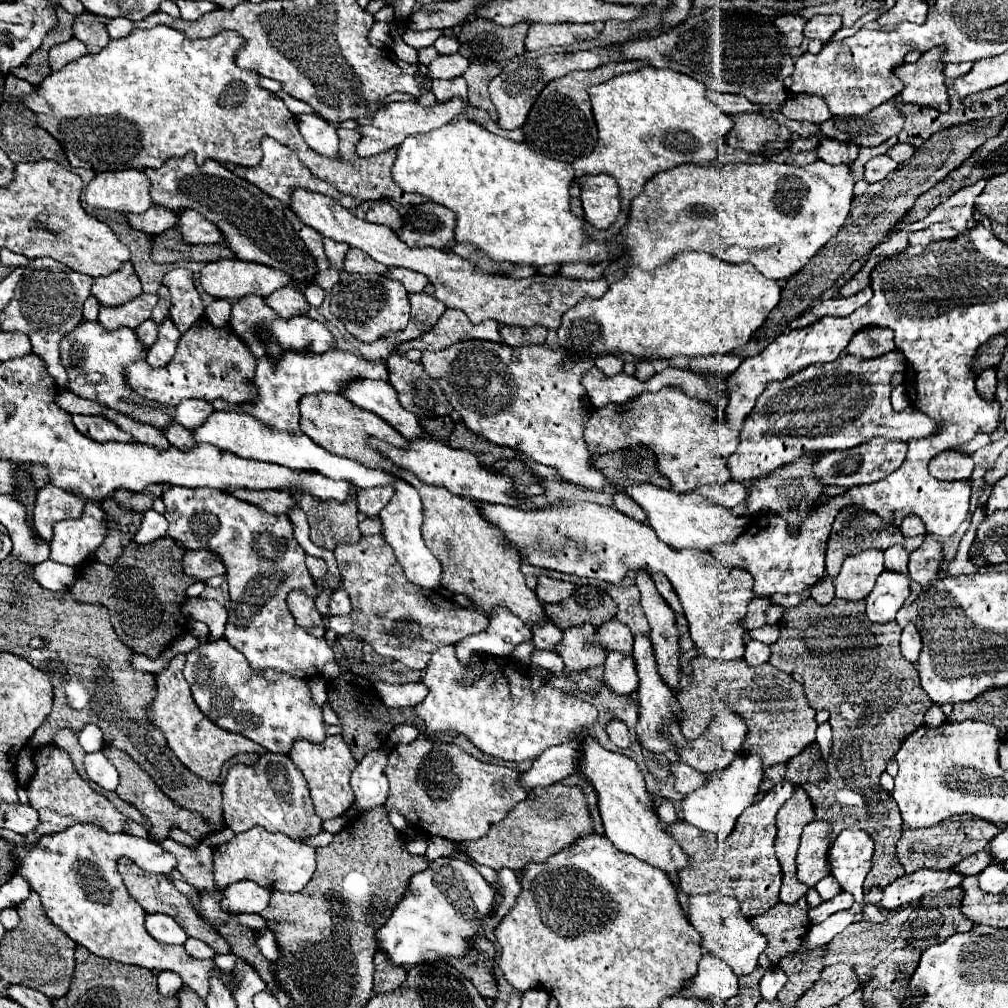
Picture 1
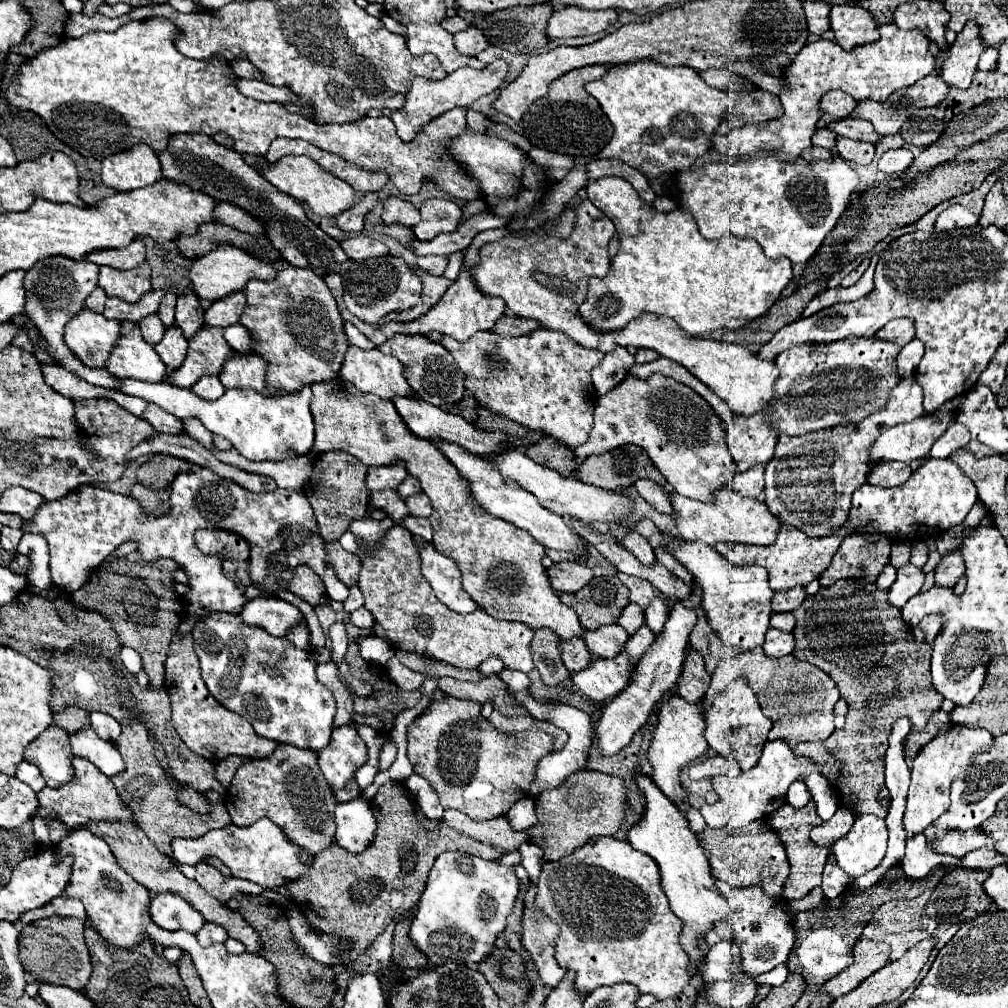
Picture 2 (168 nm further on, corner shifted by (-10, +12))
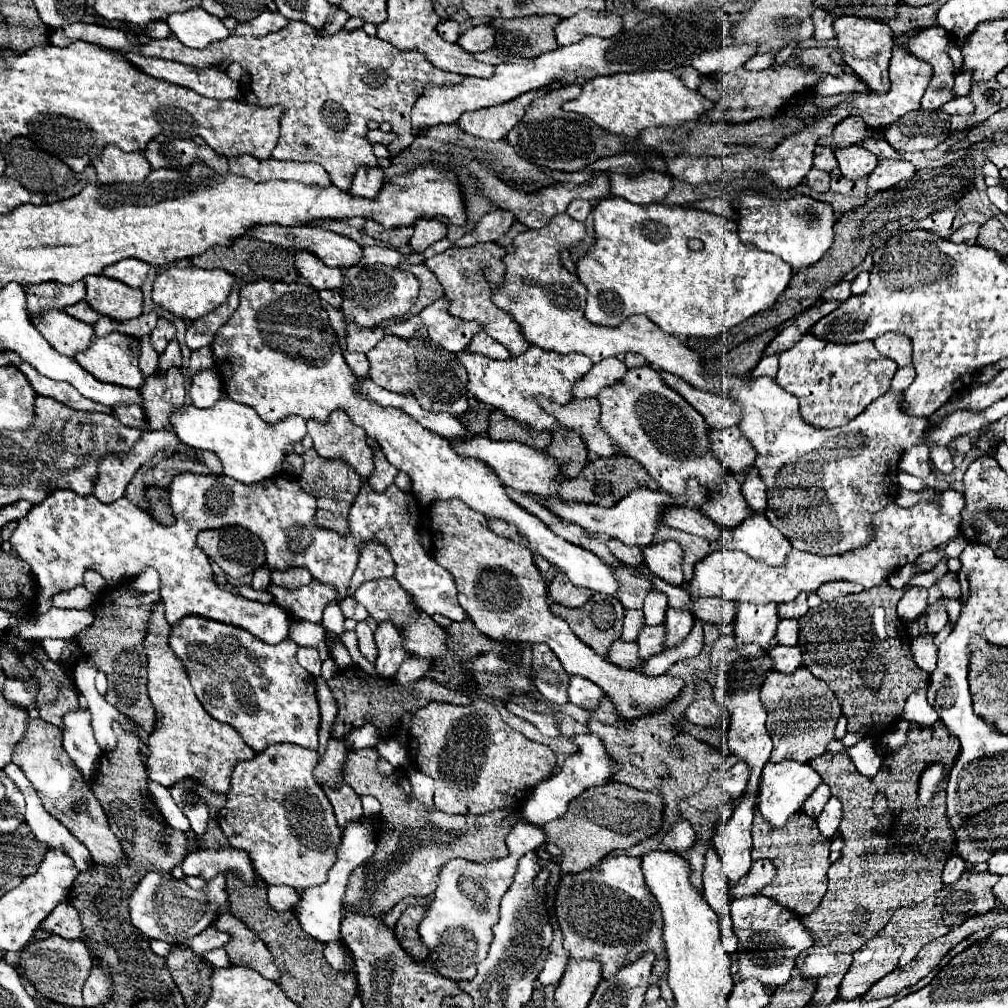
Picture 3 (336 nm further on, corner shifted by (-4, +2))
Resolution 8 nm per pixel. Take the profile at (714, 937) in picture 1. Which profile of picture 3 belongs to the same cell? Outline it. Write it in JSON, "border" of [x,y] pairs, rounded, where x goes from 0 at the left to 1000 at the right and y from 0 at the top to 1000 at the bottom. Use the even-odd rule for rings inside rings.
{"border":[[[758,888],[728,892],[726,916],[728,916],[728,926],[732,930],[732,947],[734,947],[732,969],[752,971],[760,979],[778,977],[784,971],[788,951],[806,938],[806,930],[794,916],[794,910]]]}

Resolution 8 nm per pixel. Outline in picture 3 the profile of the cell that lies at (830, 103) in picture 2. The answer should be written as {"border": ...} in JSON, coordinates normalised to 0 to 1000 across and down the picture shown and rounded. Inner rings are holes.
{"border":[[[839,116],[837,120],[829,122],[829,126],[823,134],[813,136],[812,142],[819,144],[823,148],[835,148],[841,144],[851,144],[861,134],[865,134],[865,128],[861,130],[855,116]]]}

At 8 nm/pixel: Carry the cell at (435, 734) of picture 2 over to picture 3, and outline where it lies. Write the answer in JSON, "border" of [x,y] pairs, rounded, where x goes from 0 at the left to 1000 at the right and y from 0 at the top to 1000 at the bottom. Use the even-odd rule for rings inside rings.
{"border":[[[429,695],[413,705],[405,727],[413,761],[431,773],[431,799],[444,809],[480,809],[492,803],[512,801],[512,795],[518,795],[522,787],[552,761],[552,749],[544,739],[526,735],[518,727],[506,723],[484,697],[466,697],[458,701]]]}

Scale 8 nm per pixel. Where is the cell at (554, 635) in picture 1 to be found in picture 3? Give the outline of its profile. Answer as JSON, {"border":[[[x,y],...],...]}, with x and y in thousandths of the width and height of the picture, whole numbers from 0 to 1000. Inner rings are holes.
{"border":[[[565,670],[563,689],[565,689],[565,695],[569,699],[573,699],[577,703],[591,703],[599,686],[591,678],[585,678],[581,672]]]}

